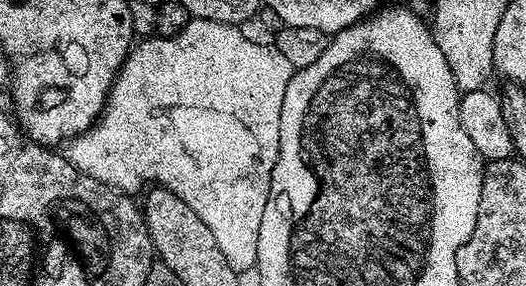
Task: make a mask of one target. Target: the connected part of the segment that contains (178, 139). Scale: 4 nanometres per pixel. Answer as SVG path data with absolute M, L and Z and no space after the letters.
M191 18L190 23L180 29L180 33L165 37L146 37L135 42L110 87L110 94L106 96L106 105L100 118L90 130L75 135L68 143L68 158L73 167L101 184L129 195L136 194L138 190L141 192L147 185L167 187L169 191L176 193L176 197L180 197L200 221L204 221L208 229L212 229L216 245L220 245L224 257L228 257L228 265L236 269L253 268L258 262L260 221L264 217L264 205L270 192L270 174L276 165L280 149L280 105L284 105L284 89L296 70L284 58L284 53L280 53L278 47L269 42L257 43L256 40L249 39L242 30L241 26L233 23Z

